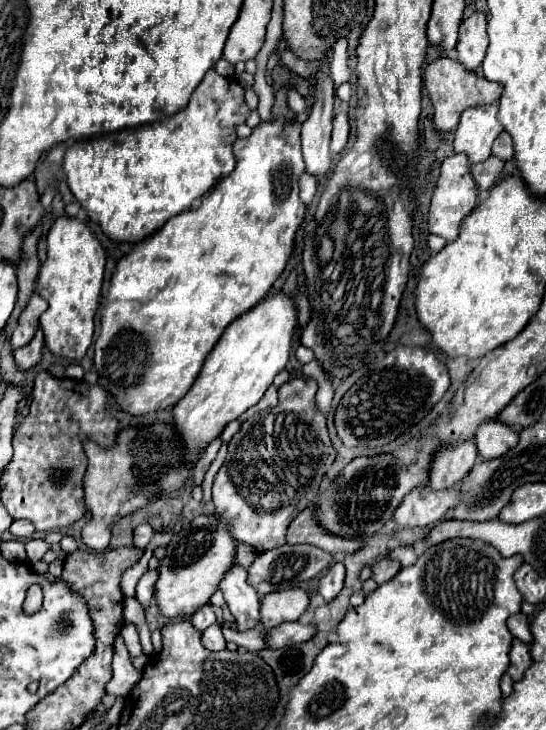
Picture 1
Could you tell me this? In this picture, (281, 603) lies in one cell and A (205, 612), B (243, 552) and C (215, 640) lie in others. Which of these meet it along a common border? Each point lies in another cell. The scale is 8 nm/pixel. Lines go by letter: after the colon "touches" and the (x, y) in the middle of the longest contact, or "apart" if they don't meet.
A: apart
B: apart
C: apart

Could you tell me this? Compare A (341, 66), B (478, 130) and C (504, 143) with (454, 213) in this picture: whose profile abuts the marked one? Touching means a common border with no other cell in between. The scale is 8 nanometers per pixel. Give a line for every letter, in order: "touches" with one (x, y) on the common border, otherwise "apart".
A: apart
B: touches (465, 155)
C: apart

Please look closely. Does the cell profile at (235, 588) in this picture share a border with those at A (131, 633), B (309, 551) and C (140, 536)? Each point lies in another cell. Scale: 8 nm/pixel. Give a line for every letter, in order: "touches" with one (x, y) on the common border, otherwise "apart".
A: apart
B: touches (252, 586)
C: apart

